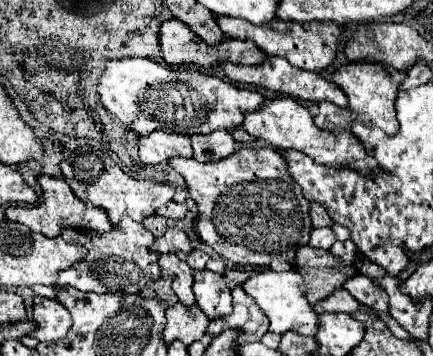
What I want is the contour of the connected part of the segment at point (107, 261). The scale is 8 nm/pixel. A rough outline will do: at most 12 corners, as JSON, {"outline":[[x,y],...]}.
{"outline":[[131,217],[77,235],[87,257],[59,271],[79,291],[139,293],[161,277],[155,237]]}

